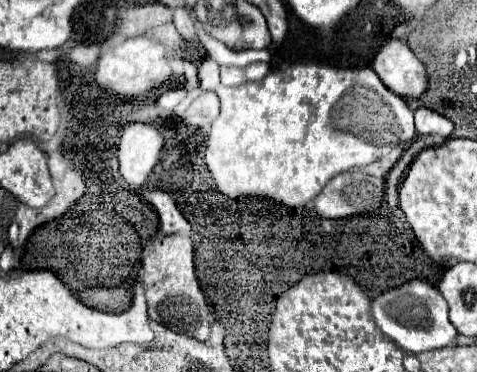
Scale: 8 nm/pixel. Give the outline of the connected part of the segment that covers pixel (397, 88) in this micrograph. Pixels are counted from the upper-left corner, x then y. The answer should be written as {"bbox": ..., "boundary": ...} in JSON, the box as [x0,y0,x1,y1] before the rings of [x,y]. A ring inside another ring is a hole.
{"bbox":[373,40,427,98],"boundary":[[[387,40],[373,60],[373,70],[399,96],[419,98],[427,90],[425,68],[405,40]]]}

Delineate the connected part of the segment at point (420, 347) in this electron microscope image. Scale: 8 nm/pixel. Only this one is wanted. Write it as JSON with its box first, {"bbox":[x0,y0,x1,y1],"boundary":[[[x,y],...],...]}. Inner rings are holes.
{"bbox":[373,280,457,354],"boundary":[[[411,280],[399,288],[387,290],[377,296],[373,300],[373,318],[383,330],[383,334],[397,342],[399,348],[403,348],[405,352],[419,354],[425,350],[443,348],[449,346],[457,336],[457,330],[449,322],[447,302],[441,298],[439,290],[435,290],[425,280]]]}

